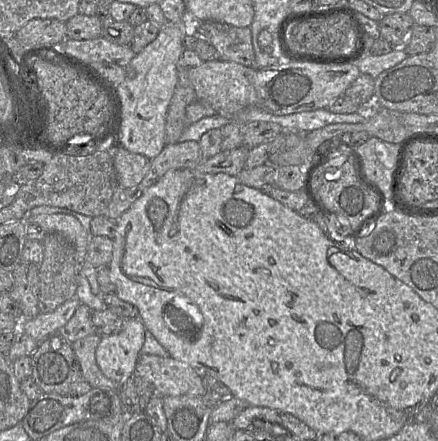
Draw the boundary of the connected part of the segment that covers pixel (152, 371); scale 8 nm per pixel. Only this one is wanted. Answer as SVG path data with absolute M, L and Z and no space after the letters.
M140 354L135 372L152 385L154 394L161 397L202 397L207 392L202 377L191 366L169 355Z

